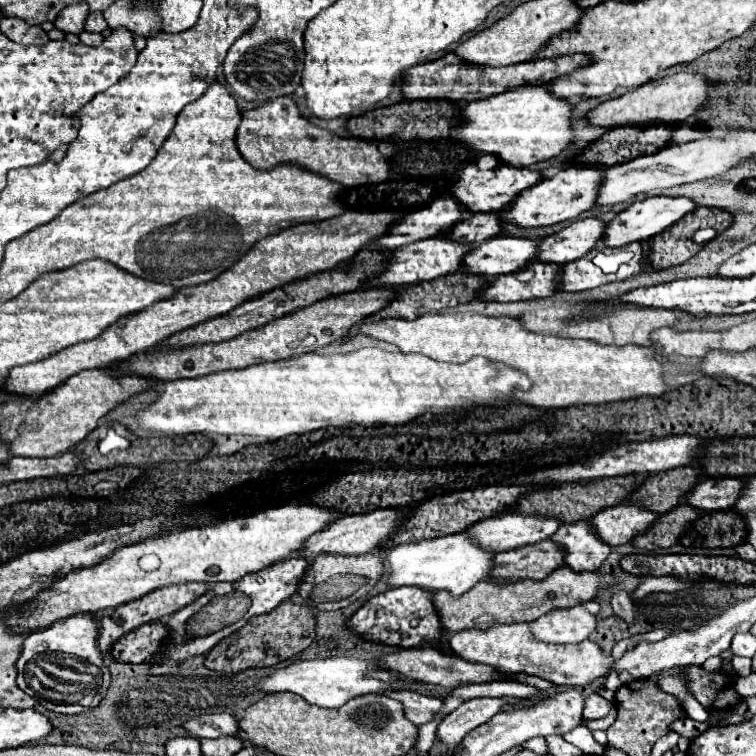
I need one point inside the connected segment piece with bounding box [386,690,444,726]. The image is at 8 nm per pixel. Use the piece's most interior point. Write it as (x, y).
(419, 709)

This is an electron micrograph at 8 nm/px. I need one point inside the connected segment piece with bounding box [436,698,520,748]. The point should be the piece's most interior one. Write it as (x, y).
(472, 713)

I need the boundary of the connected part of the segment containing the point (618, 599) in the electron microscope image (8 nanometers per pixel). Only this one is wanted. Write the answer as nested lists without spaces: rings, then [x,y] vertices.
[[[616,590],[614,596],[612,596],[612,604],[614,604],[614,612],[624,618],[626,622],[632,622],[634,618],[634,608],[632,608],[632,600],[630,600],[630,594],[624,592],[624,590]]]

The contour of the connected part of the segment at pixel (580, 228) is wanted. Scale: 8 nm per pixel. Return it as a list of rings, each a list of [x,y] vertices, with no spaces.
[[[596,216],[572,222],[564,230],[546,236],[540,242],[538,260],[568,264],[572,260],[582,258],[584,254],[604,244],[604,226],[604,220]]]

